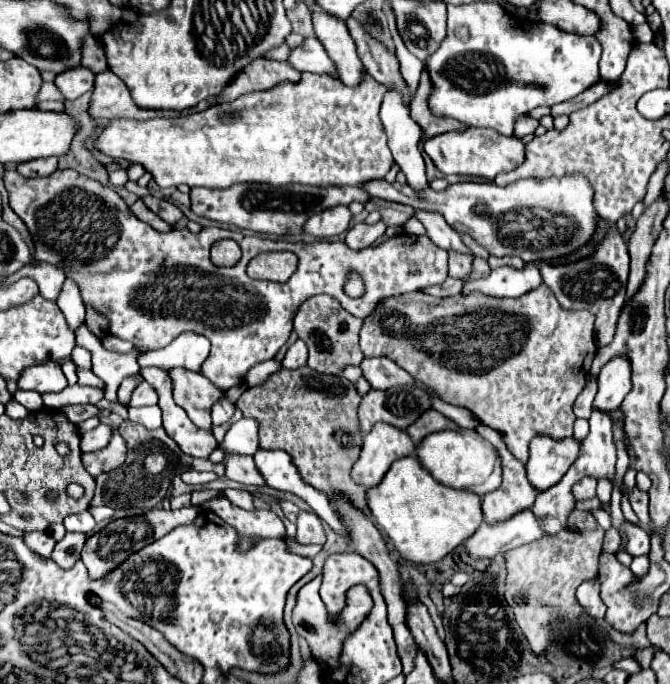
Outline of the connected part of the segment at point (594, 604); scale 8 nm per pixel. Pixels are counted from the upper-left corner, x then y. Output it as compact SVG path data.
M593 578L593 580L587 580L583 582L579 588L577 588L577 600L579 604L583 606L583 610L595 618L595 620L601 620L605 616L605 610L607 606L601 602L601 596L599 596L599 580Z

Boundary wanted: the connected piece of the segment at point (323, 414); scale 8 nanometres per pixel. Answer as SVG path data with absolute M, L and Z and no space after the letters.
M303 366L275 372L263 384L247 388L235 406L245 418L259 422L259 448L289 452L301 478L325 492L329 502L333 502L335 492L341 492L355 508L367 512L367 488L351 478L353 462L363 446L363 432L357 422L359 402L361 396L347 378L319 374Z

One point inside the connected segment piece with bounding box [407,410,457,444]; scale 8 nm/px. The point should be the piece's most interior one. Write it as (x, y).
(432, 421)

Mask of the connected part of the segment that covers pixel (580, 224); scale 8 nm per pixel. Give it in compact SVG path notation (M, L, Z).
M569 174L561 178L545 178L545 180L517 180L507 186L497 186L493 182L459 182L451 184L443 192L435 192L431 188L425 188L421 192L415 192L409 184L399 184L399 182L365 182L361 186L373 200L389 200L389 202L399 202L407 204L415 210L429 210L437 212L449 222L451 228L457 232L465 232L473 236L483 248L489 250L489 254L495 256L519 256L523 262L541 262L541 260L555 260L555 258L565 258L573 252L577 252L581 246L589 244L595 236L597 230L597 212L593 206L593 186L589 186L589 180L583 174Z

